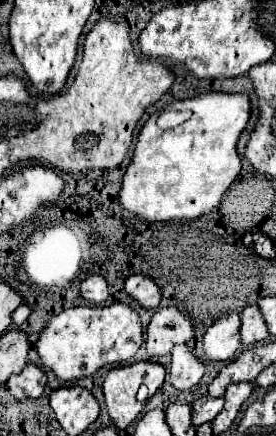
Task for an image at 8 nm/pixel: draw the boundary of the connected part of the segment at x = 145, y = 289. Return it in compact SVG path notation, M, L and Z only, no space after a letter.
M139 273L139 275L131 275L125 281L125 293L135 299L143 309L155 309L159 307L161 301L161 291L159 287L153 283L151 277Z

